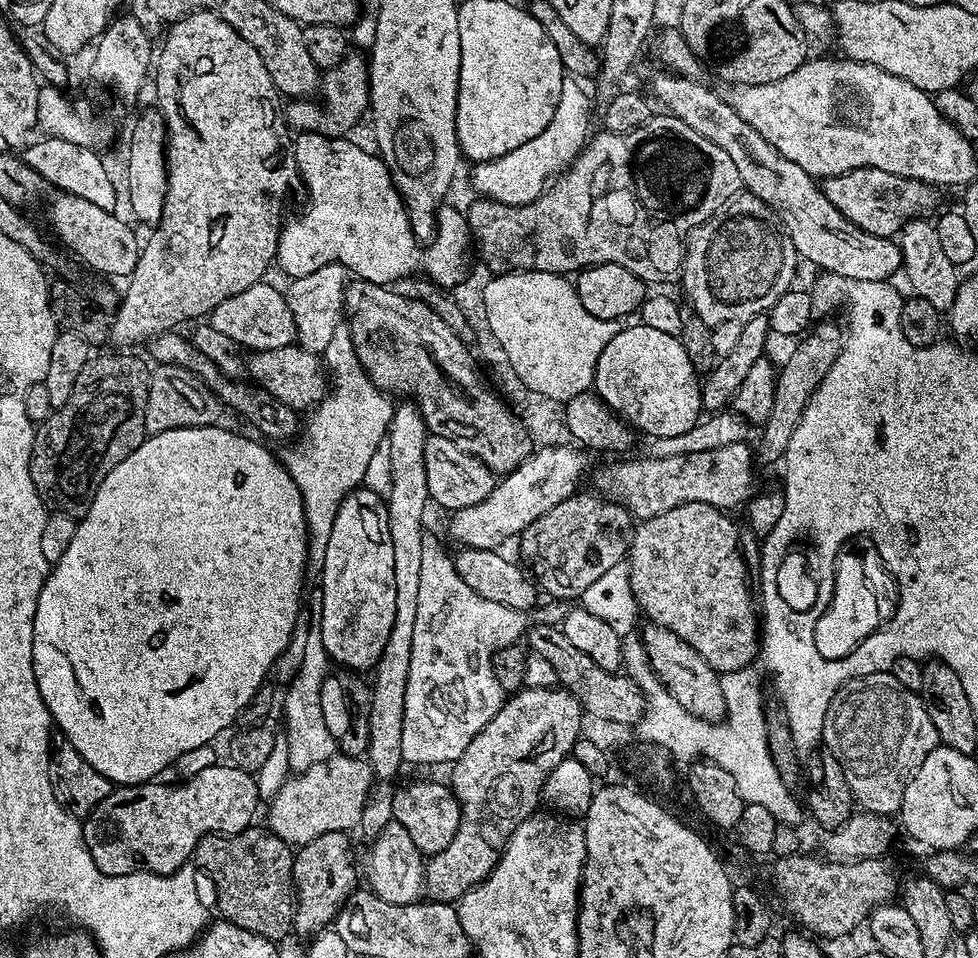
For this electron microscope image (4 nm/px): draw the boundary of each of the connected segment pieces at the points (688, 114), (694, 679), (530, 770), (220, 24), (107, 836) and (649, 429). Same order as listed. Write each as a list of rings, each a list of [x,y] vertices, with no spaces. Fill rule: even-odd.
[[[663,74],[652,80],[651,95],[665,104],[667,111],[686,122],[690,130],[698,130],[702,138],[710,138],[714,146],[722,146],[726,154],[730,154],[730,165],[736,168],[741,175],[741,182],[747,191],[752,192],[780,220],[781,226],[790,234],[796,247],[797,257],[801,261],[809,260],[817,264],[824,272],[833,272],[842,278],[855,280],[882,280],[893,279],[895,272],[901,271],[904,259],[900,253],[899,243],[886,236],[866,234],[854,222],[850,222],[826,198],[826,194],[817,184],[817,181],[802,166],[790,162],[777,148],[770,146],[750,122],[746,122],[728,105],[727,99],[720,96],[712,88],[707,88],[696,78]]]
[[[654,623],[642,632],[648,664],[670,693],[687,712],[703,720],[719,721],[725,715],[722,686],[719,675],[698,653],[670,630]]]
[[[523,687],[505,699],[498,714],[494,714],[490,723],[476,735],[474,742],[466,746],[464,753],[450,768],[450,787],[460,804],[460,825],[450,846],[446,846],[446,850],[429,855],[426,860],[423,891],[431,899],[459,901],[464,893],[469,892],[475,884],[480,884],[492,873],[512,831],[537,811],[547,776],[559,763],[569,759],[573,744],[581,738],[580,716],[582,717],[580,703],[565,688]]]
[[[191,12],[177,20],[167,29],[163,37],[164,45],[159,45],[158,59],[154,64],[154,78],[156,74],[156,100],[158,111],[164,115],[164,127],[166,129],[166,163],[168,165],[168,189],[164,195],[162,206],[162,218],[158,226],[151,229],[152,237],[141,247],[140,257],[131,276],[127,277],[128,289],[118,300],[118,307],[111,317],[111,339],[120,344],[140,344],[152,340],[153,337],[179,329],[183,320],[196,320],[199,316],[207,317],[218,306],[218,302],[226,302],[226,298],[234,298],[234,294],[242,294],[250,286],[261,283],[264,272],[274,264],[276,247],[280,237],[280,229],[285,223],[284,203],[288,200],[288,191],[292,183],[297,183],[296,154],[290,150],[290,129],[286,123],[285,113],[282,111],[282,97],[276,91],[274,82],[262,62],[258,58],[258,50],[250,46],[218,14],[213,12]]]
[[[231,763],[210,766],[202,774],[185,779],[180,784],[130,784],[117,787],[94,811],[89,812],[84,825],[84,841],[94,858],[94,866],[107,876],[125,876],[131,872],[153,872],[169,876],[193,859],[198,842],[204,836],[240,832],[253,823],[256,804],[261,803],[253,773],[232,767]]]
[[[641,322],[621,327],[606,350],[598,358],[594,391],[621,420],[627,422],[637,433],[645,432],[645,437],[674,438],[674,434],[686,434],[701,419],[701,377],[687,357],[679,336],[671,336],[665,331],[654,330]]]

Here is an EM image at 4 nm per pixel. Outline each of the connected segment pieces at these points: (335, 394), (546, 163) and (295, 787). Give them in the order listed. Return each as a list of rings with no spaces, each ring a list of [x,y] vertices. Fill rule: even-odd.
[[[346,322],[334,328],[333,337],[326,344],[326,350],[322,354],[322,362],[331,378],[329,392],[311,411],[309,415],[311,418],[307,426],[306,423],[304,426],[302,436],[305,438],[302,446],[298,450],[290,446],[280,452],[281,464],[302,494],[303,512],[306,514],[308,530],[308,567],[309,571],[316,572],[315,574],[321,573],[324,569],[326,546],[329,545],[330,532],[333,530],[334,518],[337,517],[340,503],[349,492],[355,491],[363,483],[366,469],[370,466],[371,455],[387,437],[394,410],[393,401],[390,402],[391,397],[373,383],[358,362]]]
[[[566,76],[562,84],[562,93],[555,107],[554,117],[549,126],[530,139],[529,142],[518,146],[506,155],[494,160],[479,161],[473,168],[472,188],[477,197],[485,200],[497,200],[518,207],[529,204],[549,187],[550,181],[562,172],[578,156],[584,145],[587,144],[590,131],[590,104],[591,97],[584,92],[583,86],[576,78]]]
[[[343,754],[310,766],[305,772],[288,777],[285,784],[272,797],[268,808],[268,831],[290,846],[301,846],[314,841],[319,835],[331,831],[347,833],[360,822],[368,794],[374,787],[372,768],[367,759]]]

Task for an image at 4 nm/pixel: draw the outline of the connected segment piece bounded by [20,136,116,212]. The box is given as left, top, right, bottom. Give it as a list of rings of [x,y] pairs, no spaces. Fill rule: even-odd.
[[[44,136],[29,143],[20,154],[21,160],[38,172],[51,187],[85,198],[103,210],[114,212],[116,197],[107,177],[107,163],[97,151],[54,136]]]

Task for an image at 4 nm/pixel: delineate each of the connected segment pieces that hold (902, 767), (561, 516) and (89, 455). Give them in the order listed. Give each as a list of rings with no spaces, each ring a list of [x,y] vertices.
[[[886,671],[879,672],[878,674],[866,674],[865,676],[848,680],[843,687],[836,691],[824,715],[824,738],[822,744],[827,752],[834,754],[838,766],[842,766],[842,774],[850,786],[853,801],[865,812],[873,812],[879,816],[891,817],[893,814],[899,813],[902,794],[904,793],[904,787],[908,785],[908,779],[916,773],[918,766],[922,766],[926,754],[930,754],[930,750],[938,747],[940,739],[938,738],[938,730],[934,730],[934,722],[930,722],[928,704],[917,693],[911,692],[906,686],[902,686],[902,682],[898,682],[898,678],[894,678],[891,671]]]
[[[577,494],[569,500],[558,502],[558,506],[546,510],[546,514],[542,514],[542,518],[534,518],[534,522],[530,522],[530,526],[526,526],[526,530],[518,537],[521,556],[519,559],[530,569],[539,591],[541,593],[549,592],[552,595],[549,597],[560,602],[572,599],[575,601],[580,598],[586,588],[602,577],[602,574],[605,574],[610,566],[614,566],[615,563],[627,557],[628,546],[632,542],[634,535],[632,513],[599,495],[591,495]]]
[[[93,355],[82,366],[75,379],[70,398],[61,408],[55,409],[47,420],[35,429],[30,454],[30,478],[41,500],[49,509],[66,512],[73,518],[86,514],[98,486],[146,438],[146,398],[148,397],[149,369],[136,356]]]

